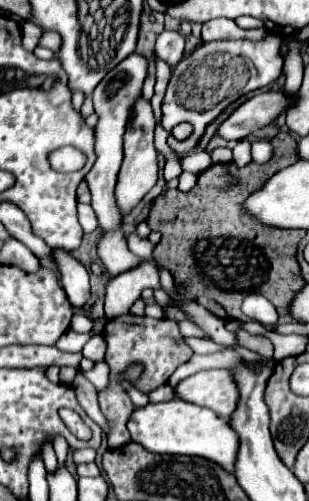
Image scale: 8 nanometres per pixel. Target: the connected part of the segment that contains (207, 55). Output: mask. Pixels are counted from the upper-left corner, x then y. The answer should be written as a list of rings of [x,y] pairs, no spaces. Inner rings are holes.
[[[266,34],[260,42],[252,40],[226,40],[226,42],[204,42],[188,58],[184,58],[174,70],[168,84],[164,102],[162,102],[162,126],[172,132],[180,122],[192,124],[192,134],[186,140],[168,138],[168,146],[174,152],[188,152],[196,146],[204,128],[216,118],[228,104],[240,96],[264,88],[278,80],[282,74],[282,56],[280,56],[280,38],[276,34]]]

